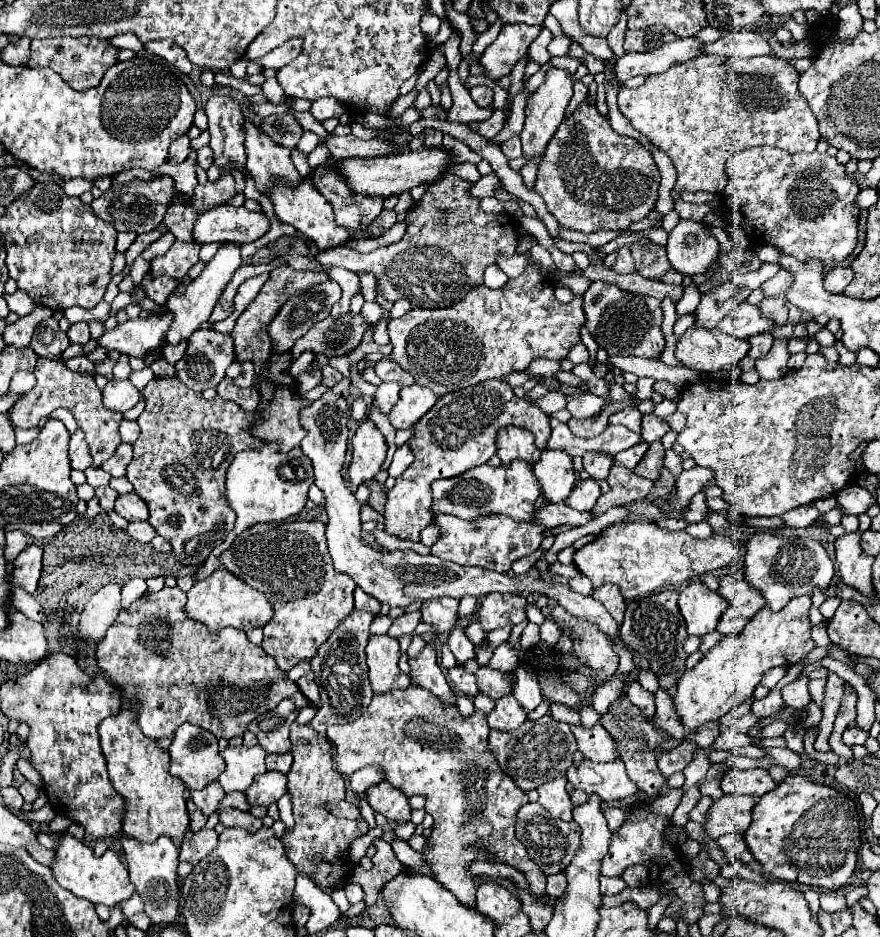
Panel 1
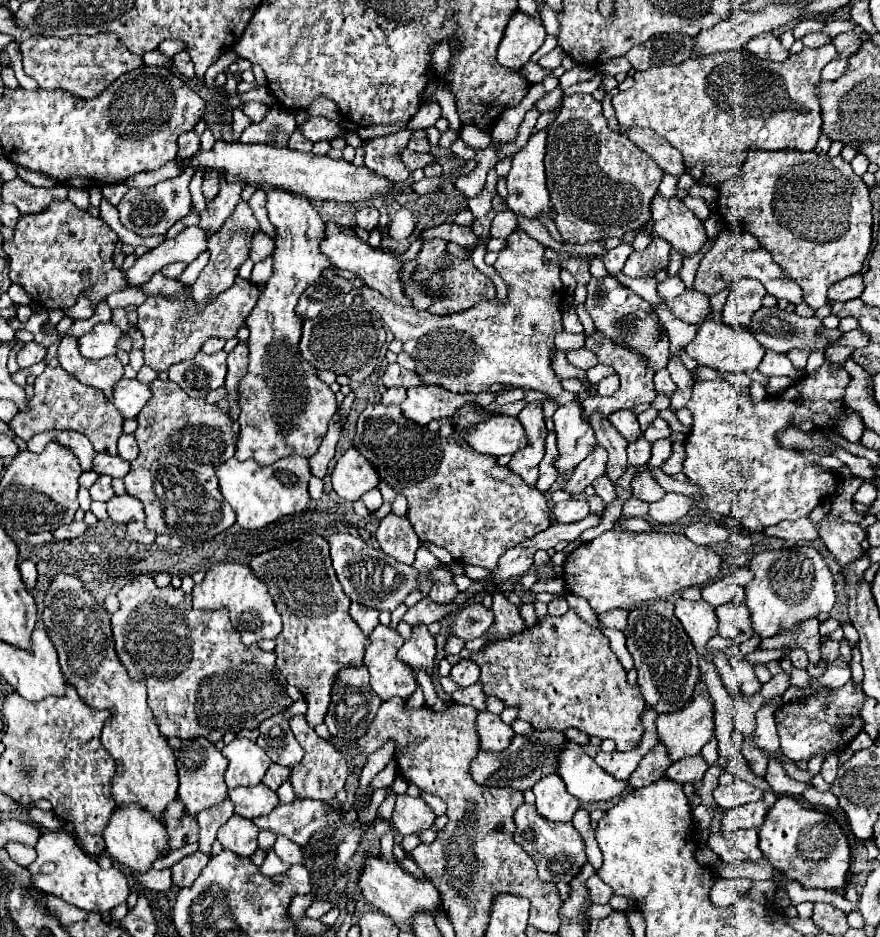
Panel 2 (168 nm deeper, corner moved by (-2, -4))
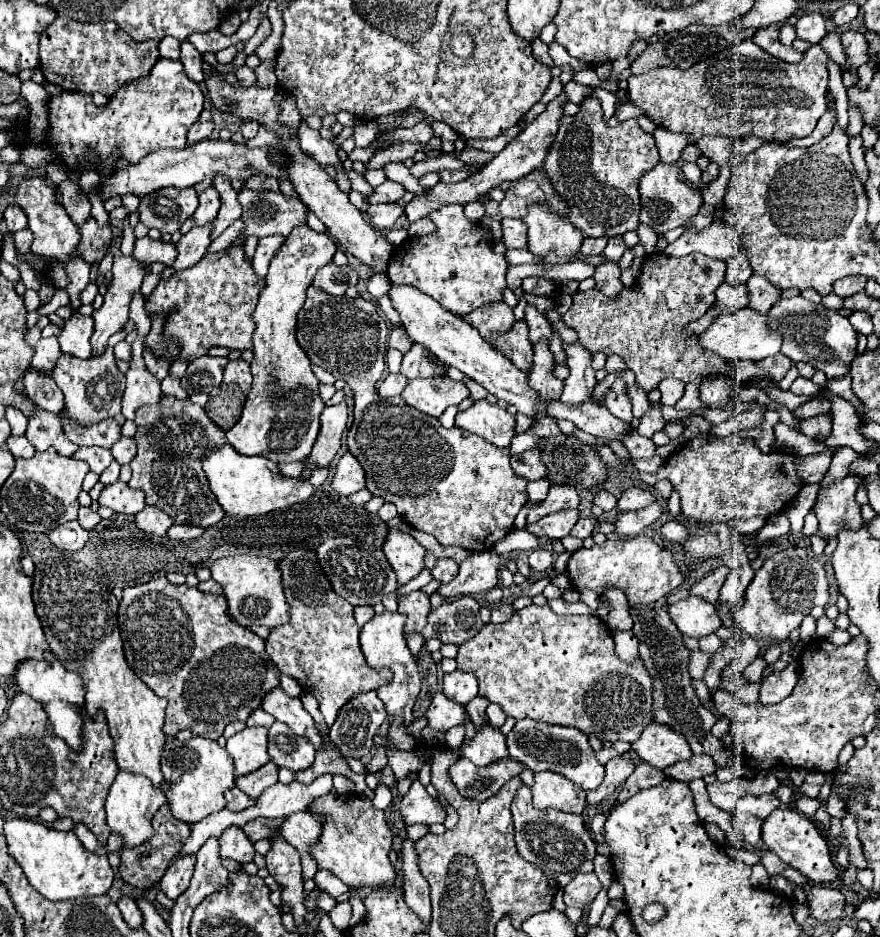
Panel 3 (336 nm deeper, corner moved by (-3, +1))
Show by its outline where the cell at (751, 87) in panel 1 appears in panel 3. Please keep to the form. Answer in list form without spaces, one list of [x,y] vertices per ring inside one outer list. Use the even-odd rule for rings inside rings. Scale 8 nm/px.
[[[751,39],[723,51],[719,57],[705,59],[691,69],[655,69],[643,75],[629,77],[629,101],[635,103],[643,113],[655,121],[657,125],[669,131],[685,131],[697,141],[701,135],[727,135],[733,139],[741,137],[763,137],[767,141],[787,143],[795,137],[807,137],[815,129],[821,115],[827,111],[827,53],[813,45],[805,51],[803,59],[795,65],[785,63],[781,59],[771,57],[761,47],[757,47]]]

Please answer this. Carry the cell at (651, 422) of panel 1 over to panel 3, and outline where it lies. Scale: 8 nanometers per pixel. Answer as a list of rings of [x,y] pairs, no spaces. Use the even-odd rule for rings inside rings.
[[[651,403],[651,409],[647,409],[645,415],[641,417],[641,425],[637,433],[643,437],[653,437],[653,433],[661,431],[663,427],[665,427],[665,419],[661,415],[661,403]]]

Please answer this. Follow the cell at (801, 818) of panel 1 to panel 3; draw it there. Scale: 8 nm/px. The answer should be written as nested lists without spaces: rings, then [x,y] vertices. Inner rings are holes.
[[[775,809],[765,821],[763,821],[763,829],[761,829],[761,839],[763,843],[779,855],[781,861],[785,861],[787,865],[791,865],[793,869],[801,871],[811,883],[831,883],[837,877],[837,869],[831,861],[829,855],[829,847],[825,837],[821,835],[821,831],[817,829],[817,825],[797,813],[795,809]]]

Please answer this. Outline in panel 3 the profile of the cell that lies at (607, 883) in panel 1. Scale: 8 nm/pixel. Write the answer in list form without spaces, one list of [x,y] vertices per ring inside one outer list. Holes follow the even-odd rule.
[[[579,873],[565,887],[563,901],[565,901],[565,905],[587,909],[593,903],[593,899],[597,897],[599,891],[601,891],[601,883],[599,883],[595,873]]]

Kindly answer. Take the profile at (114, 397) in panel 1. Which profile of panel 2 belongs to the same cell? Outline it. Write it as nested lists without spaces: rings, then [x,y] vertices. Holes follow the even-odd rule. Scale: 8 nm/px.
[[[118,380],[118,386],[114,386],[114,398],[112,404],[118,408],[118,412],[124,418],[136,418],[142,406],[148,402],[150,390],[146,384],[140,384],[138,380]]]

